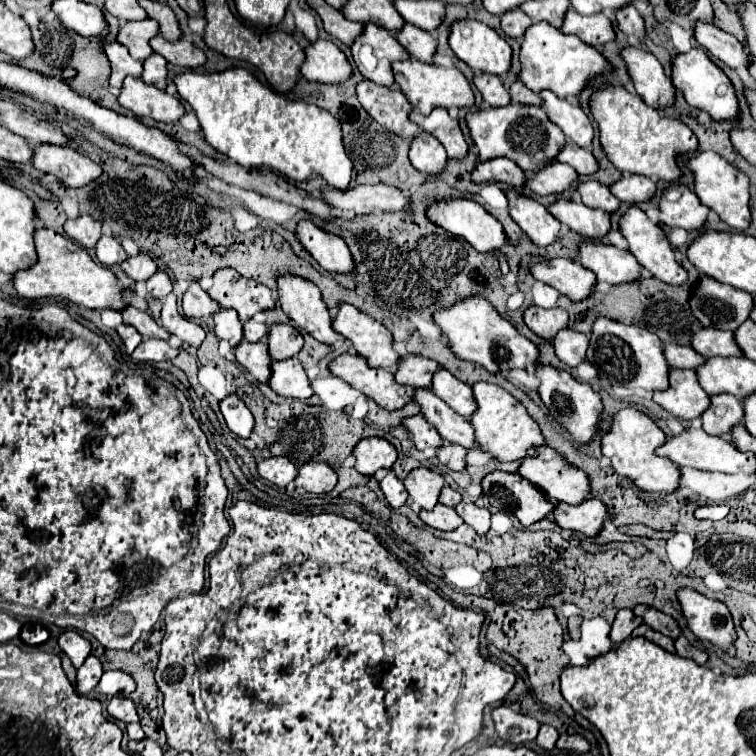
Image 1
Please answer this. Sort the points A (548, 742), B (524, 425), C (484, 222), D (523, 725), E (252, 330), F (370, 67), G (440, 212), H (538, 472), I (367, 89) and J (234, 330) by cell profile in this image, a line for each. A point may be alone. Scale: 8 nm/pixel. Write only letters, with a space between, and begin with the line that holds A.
A
B
C G
D
E
F
H
I
J

